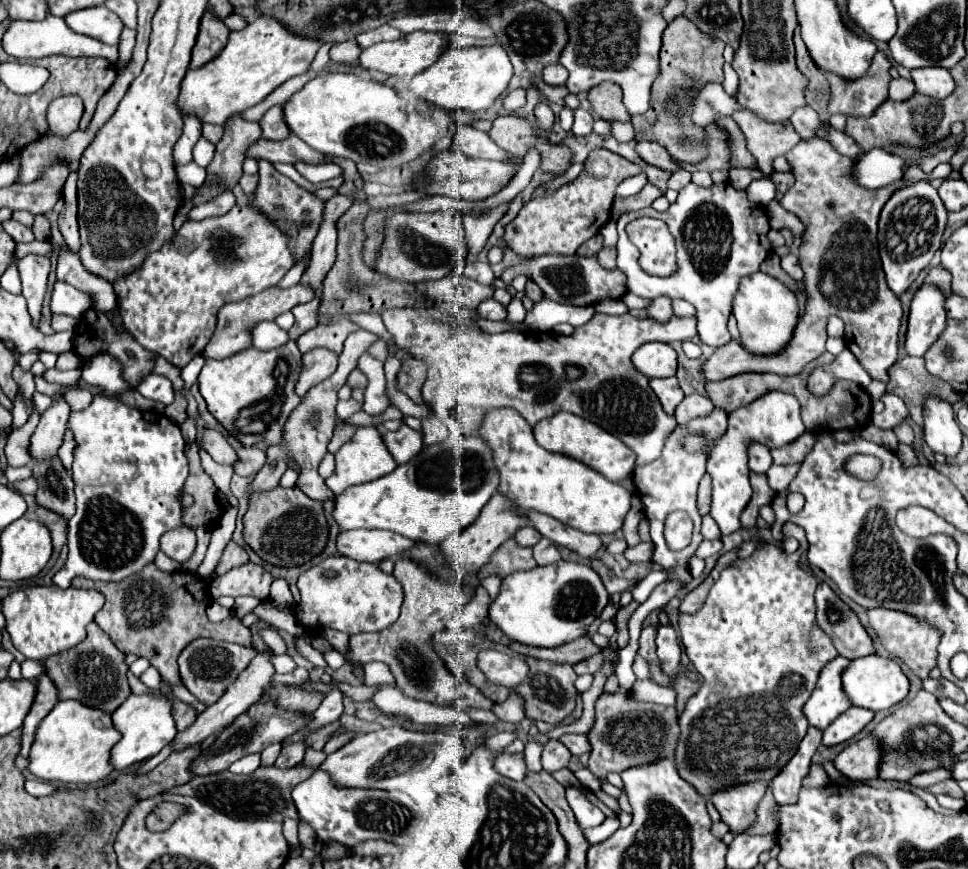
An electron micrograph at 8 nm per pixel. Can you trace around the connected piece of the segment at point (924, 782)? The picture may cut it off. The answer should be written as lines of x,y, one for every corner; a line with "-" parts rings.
939,768
932,771
919,772
908,783
916,787
928,787
951,778
951,771

